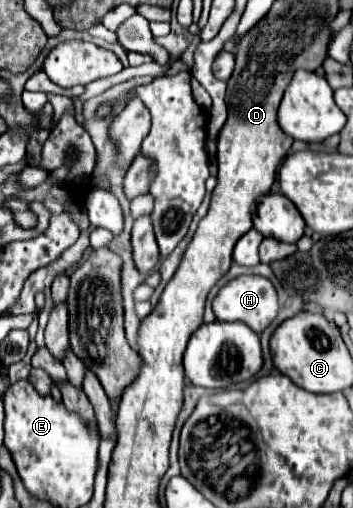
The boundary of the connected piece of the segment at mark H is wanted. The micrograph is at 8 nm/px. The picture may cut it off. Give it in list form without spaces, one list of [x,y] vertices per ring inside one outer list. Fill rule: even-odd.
[[[238,275],[220,287],[212,301],[212,309],[218,321],[240,321],[248,325],[254,333],[262,333],[278,313],[278,297],[272,283],[260,275]]]

